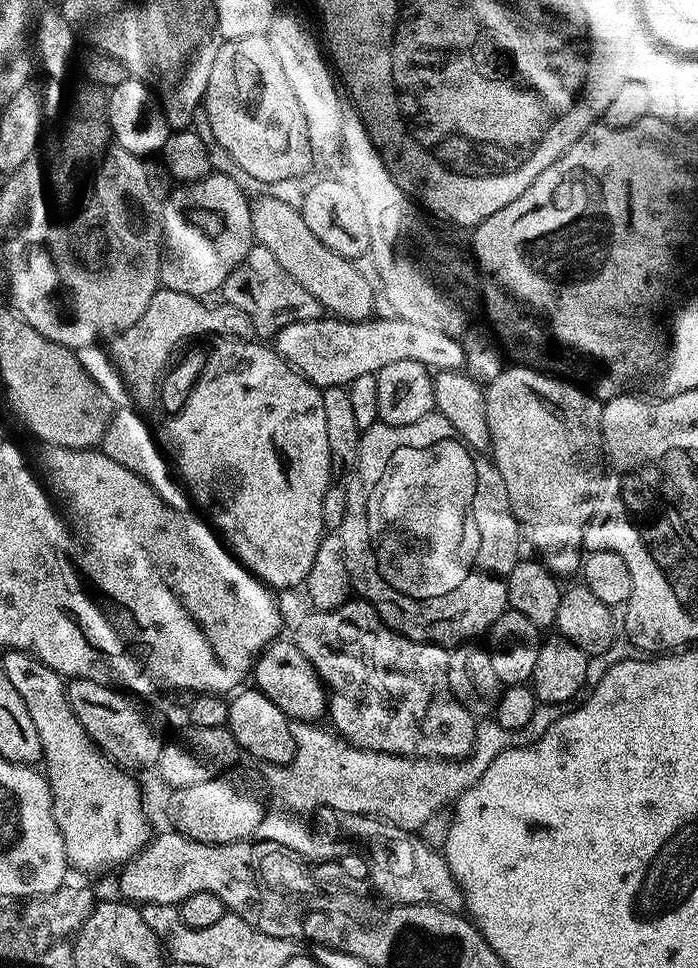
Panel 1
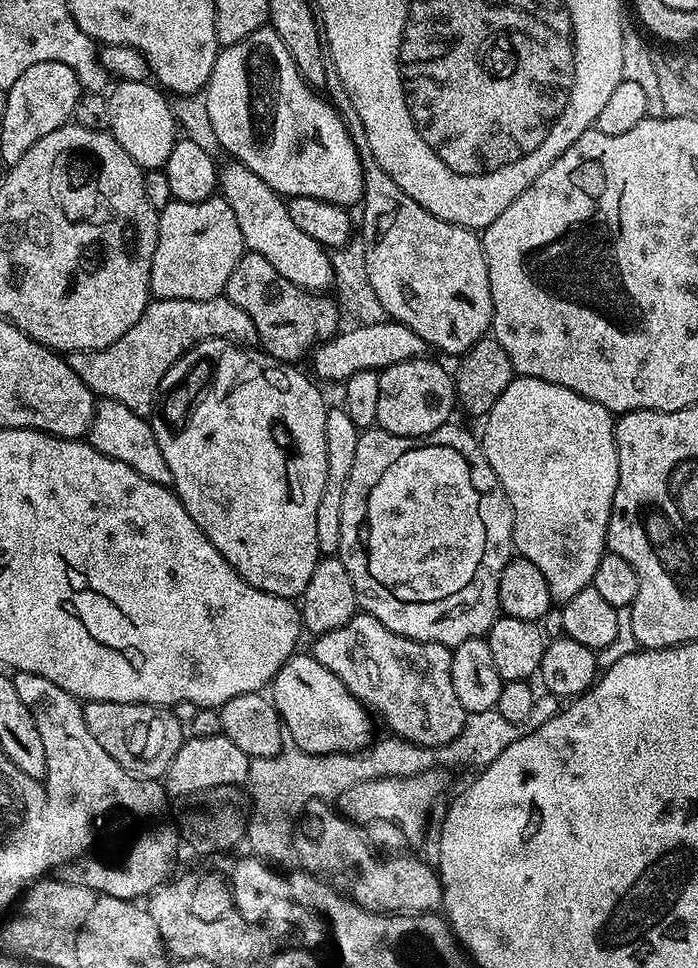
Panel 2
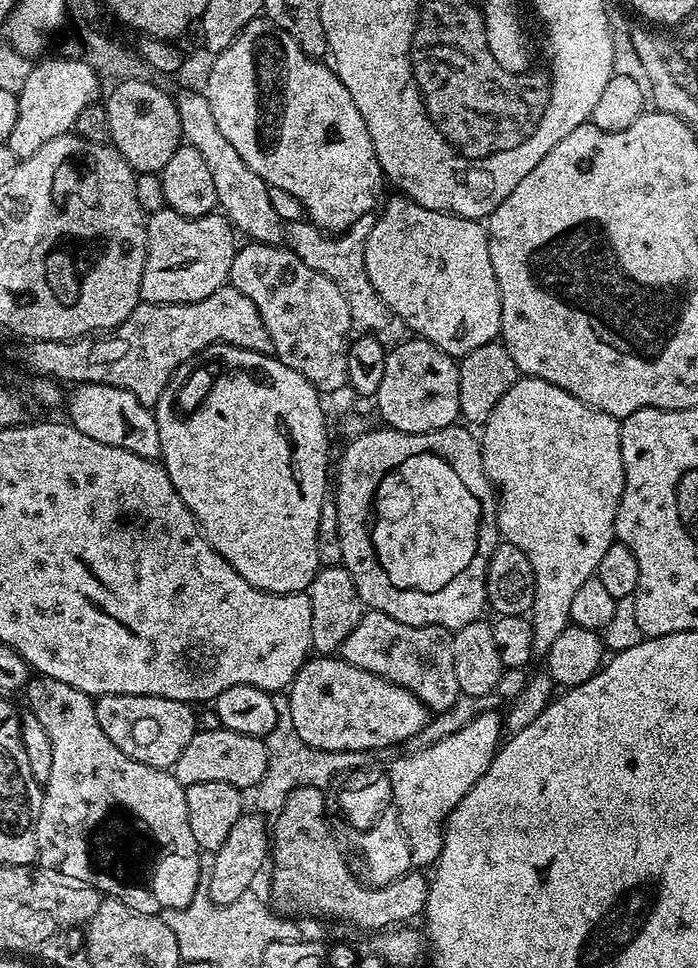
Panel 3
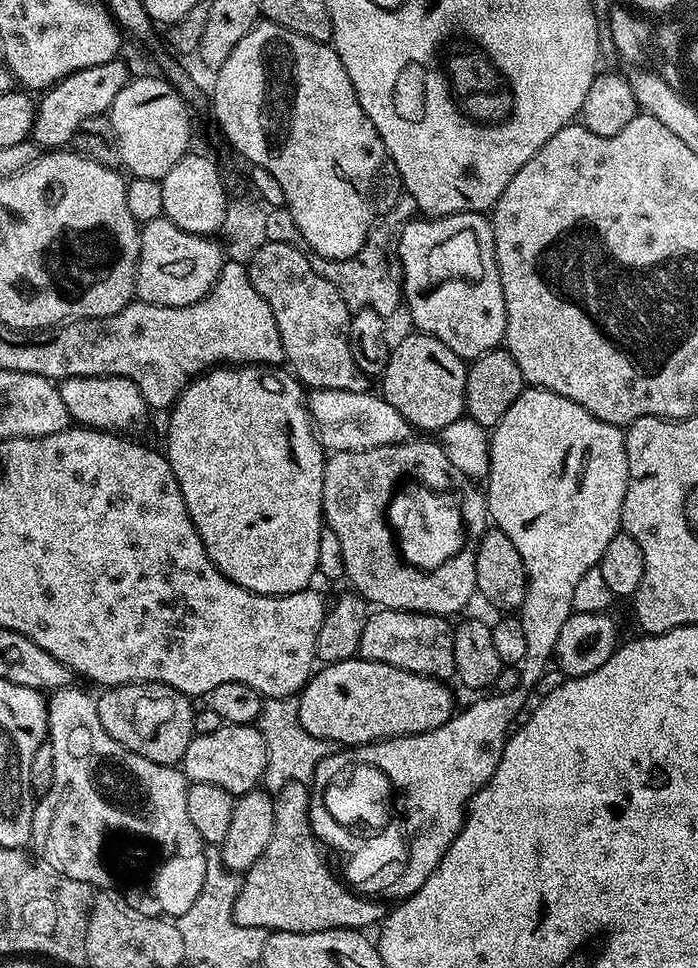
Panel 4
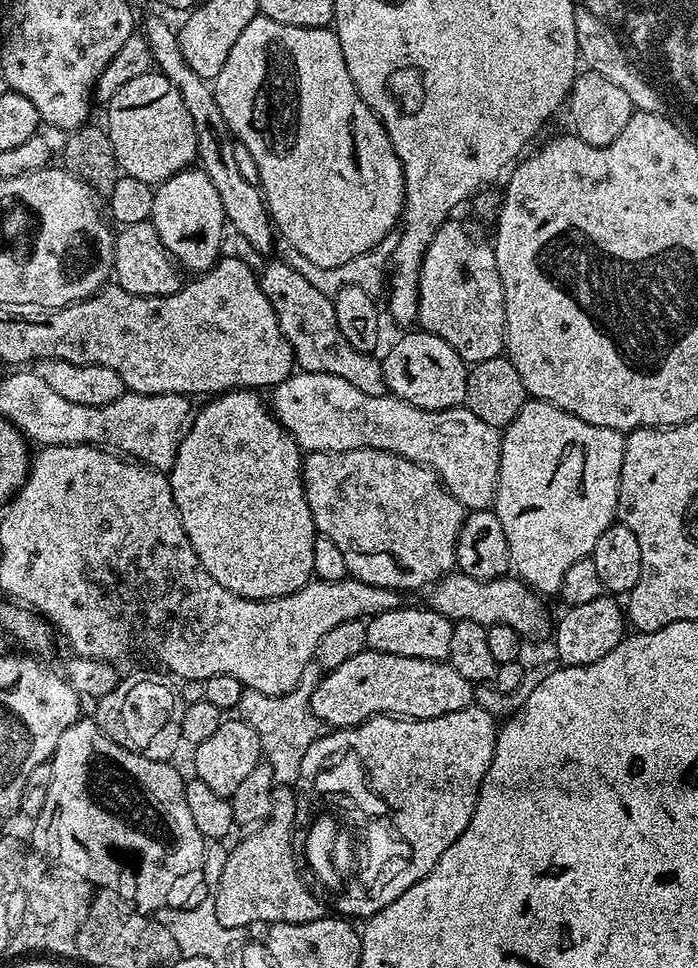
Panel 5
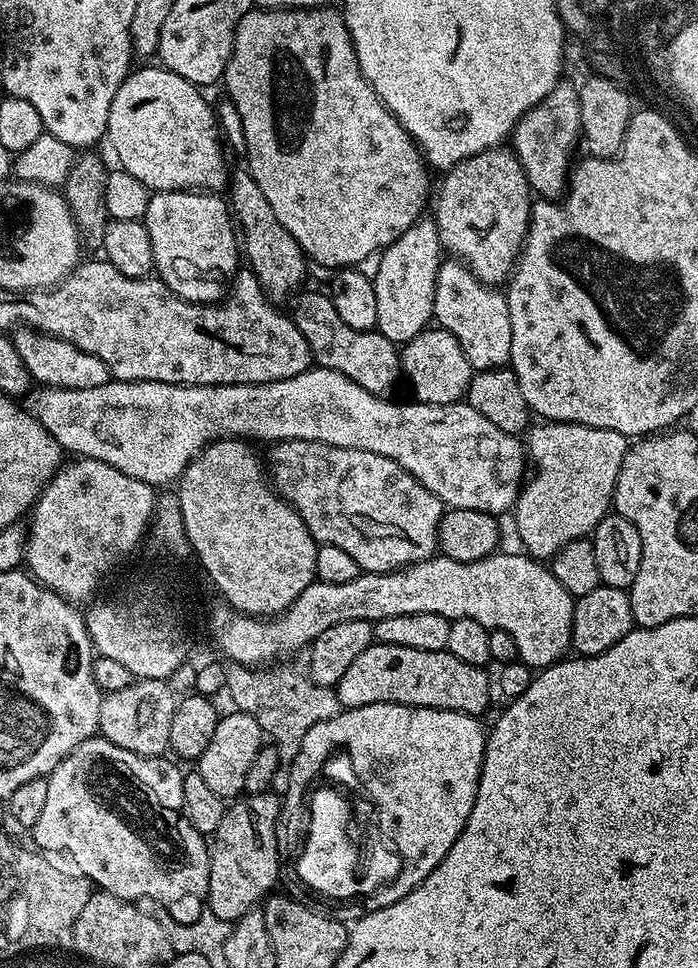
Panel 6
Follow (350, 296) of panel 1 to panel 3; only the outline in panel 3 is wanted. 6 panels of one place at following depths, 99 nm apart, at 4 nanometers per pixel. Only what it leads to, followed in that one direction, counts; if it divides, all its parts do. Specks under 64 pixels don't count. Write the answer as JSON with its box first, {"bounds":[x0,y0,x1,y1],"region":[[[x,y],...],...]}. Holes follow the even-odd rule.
{"bounds":[176,91,282,245],"region":[[[203,91],[184,92],[176,100],[176,109],[180,119],[180,135],[183,143],[189,148],[198,150],[202,154],[202,159],[206,162],[206,167],[210,170],[214,178],[214,190],[218,193],[218,208],[226,217],[229,224],[237,233],[245,232],[249,241],[257,244],[279,245],[282,240],[282,221],[278,214],[274,214],[274,206],[270,206],[270,194],[268,193],[268,183],[226,142],[222,130],[218,130],[218,121],[214,119],[214,114],[210,110],[210,102]]]}

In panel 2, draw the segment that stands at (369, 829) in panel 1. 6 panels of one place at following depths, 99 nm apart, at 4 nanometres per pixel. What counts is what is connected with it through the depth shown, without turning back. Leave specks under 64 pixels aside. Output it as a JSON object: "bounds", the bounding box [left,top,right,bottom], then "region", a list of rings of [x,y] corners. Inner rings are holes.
{"bounds":[295,803,443,913],"region":[[[327,803],[309,804],[306,816],[295,839],[299,859],[304,859],[303,867],[320,874],[332,872],[335,868],[353,868],[356,877],[352,880],[350,896],[361,907],[378,913],[435,913],[443,905],[440,873],[433,865],[431,868],[416,856],[392,854],[389,860],[376,856],[377,849],[363,831],[356,824],[343,820]]]}

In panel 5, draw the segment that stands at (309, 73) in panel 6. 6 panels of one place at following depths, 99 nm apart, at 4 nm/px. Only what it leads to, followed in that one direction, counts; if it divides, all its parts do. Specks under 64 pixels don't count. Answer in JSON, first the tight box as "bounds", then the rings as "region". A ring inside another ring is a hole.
{"bounds":[214,14,406,266],"region":[[[257,14],[242,30],[238,42],[234,42],[234,50],[230,50],[230,58],[226,58],[226,66],[216,76],[214,91],[218,110],[222,110],[222,118],[226,118],[228,129],[250,154],[254,154],[254,162],[260,174],[259,187],[262,189],[269,213],[278,229],[279,235],[289,241],[291,247],[297,248],[310,262],[317,266],[342,266],[362,254],[366,254],[386,234],[390,234],[401,223],[402,213],[406,207],[404,198],[404,167],[400,165],[398,154],[394,150],[392,140],[384,129],[384,123],[372,111],[372,107],[358,94],[356,83],[350,78],[350,70],[346,68],[346,58],[335,31],[331,27],[303,28],[290,26],[282,22],[274,22],[269,16]]]}

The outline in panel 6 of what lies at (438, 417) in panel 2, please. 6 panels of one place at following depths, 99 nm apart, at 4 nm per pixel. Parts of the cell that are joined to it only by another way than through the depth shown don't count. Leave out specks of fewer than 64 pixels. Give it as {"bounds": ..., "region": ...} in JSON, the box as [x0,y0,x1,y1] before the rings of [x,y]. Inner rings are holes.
{"bounds":[400,326,474,404],"region":[[[429,326],[423,332],[419,332],[414,339],[403,345],[400,354],[400,367],[402,369],[403,379],[406,384],[412,387],[412,392],[417,401],[421,404],[458,404],[467,397],[468,387],[472,381],[474,370],[462,354],[462,346],[458,346],[458,338],[450,334],[442,327]]]}

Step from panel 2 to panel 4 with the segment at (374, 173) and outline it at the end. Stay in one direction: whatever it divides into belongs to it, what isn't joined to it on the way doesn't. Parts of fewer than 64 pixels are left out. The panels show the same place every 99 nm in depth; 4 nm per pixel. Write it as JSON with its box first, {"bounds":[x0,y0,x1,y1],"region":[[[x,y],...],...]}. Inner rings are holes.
{"bounds":[396,212,506,360],"region":[[[455,212],[452,216],[437,216],[412,220],[400,232],[400,245],[396,252],[404,267],[402,300],[408,304],[415,327],[438,338],[465,360],[477,360],[482,354],[497,351],[504,344],[506,330],[506,302],[496,261],[496,243],[487,215],[479,212]]]}

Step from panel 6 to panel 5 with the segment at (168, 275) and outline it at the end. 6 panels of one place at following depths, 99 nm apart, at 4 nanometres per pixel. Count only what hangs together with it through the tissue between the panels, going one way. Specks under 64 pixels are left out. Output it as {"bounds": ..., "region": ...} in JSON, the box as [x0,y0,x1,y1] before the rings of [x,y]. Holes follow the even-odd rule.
{"bounds":[150,166,226,274],"region":[[[189,166],[183,172],[155,185],[154,210],[150,223],[158,230],[160,241],[181,269],[189,268],[192,274],[203,274],[215,266],[222,255],[226,217],[218,186],[210,182],[199,167]]]}

